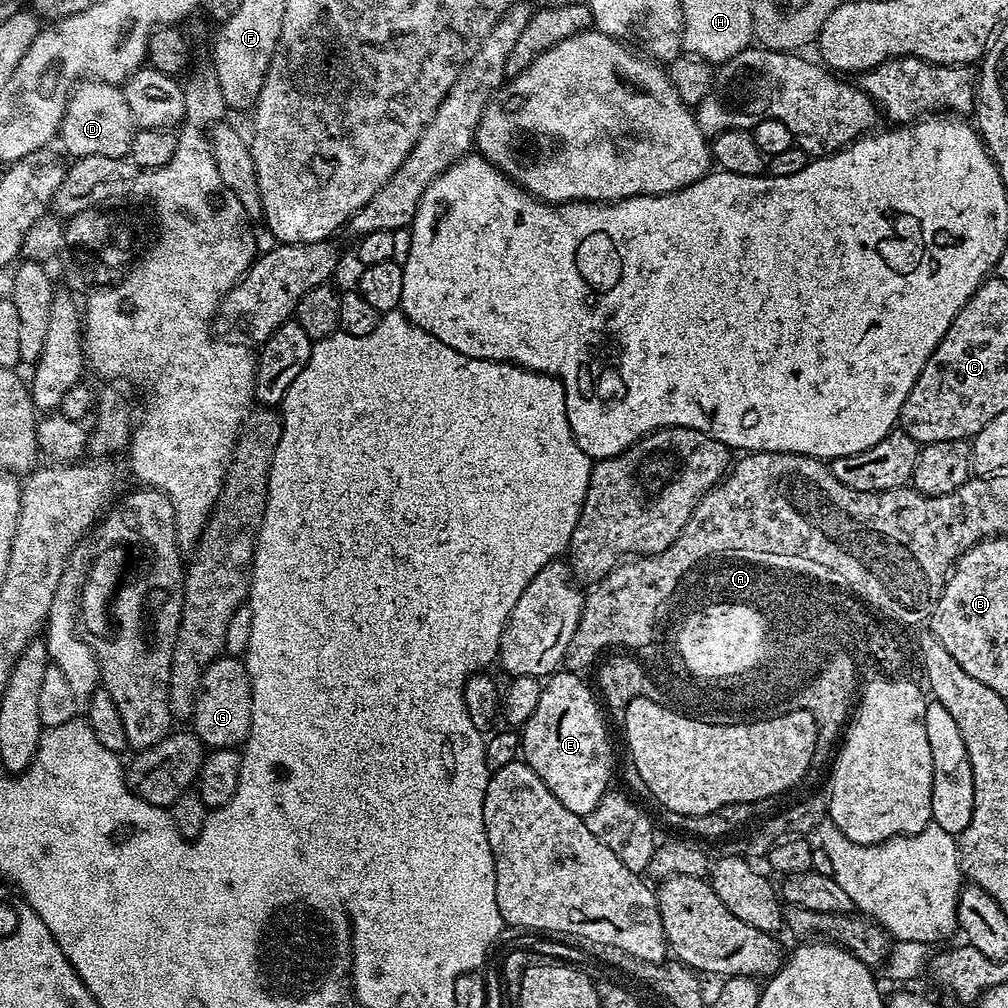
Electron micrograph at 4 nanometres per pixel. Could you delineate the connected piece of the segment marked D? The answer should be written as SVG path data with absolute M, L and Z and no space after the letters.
M89 78L72 89L72 95L68 97L68 108L60 123L58 140L64 143L63 151L68 151L72 158L122 158L131 153L132 139L137 130L123 87Z

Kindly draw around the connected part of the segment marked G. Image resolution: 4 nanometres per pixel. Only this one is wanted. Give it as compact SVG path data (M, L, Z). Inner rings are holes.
M221 654L206 670L190 721L205 749L239 749L247 740L252 725L252 680L243 659Z

